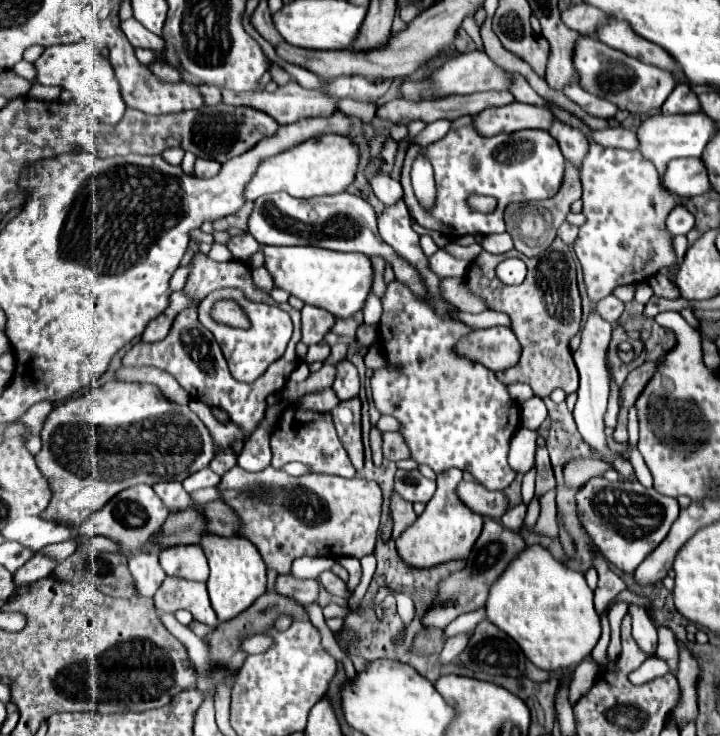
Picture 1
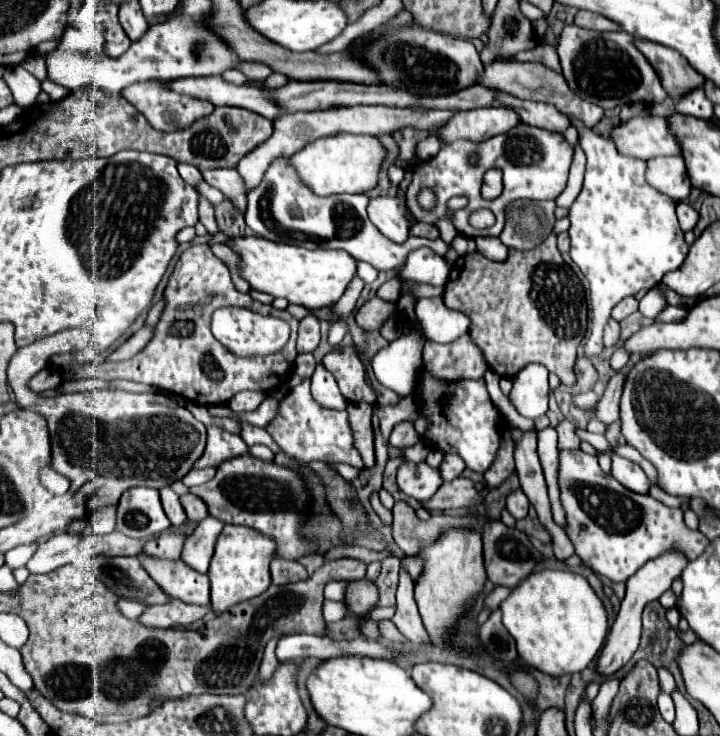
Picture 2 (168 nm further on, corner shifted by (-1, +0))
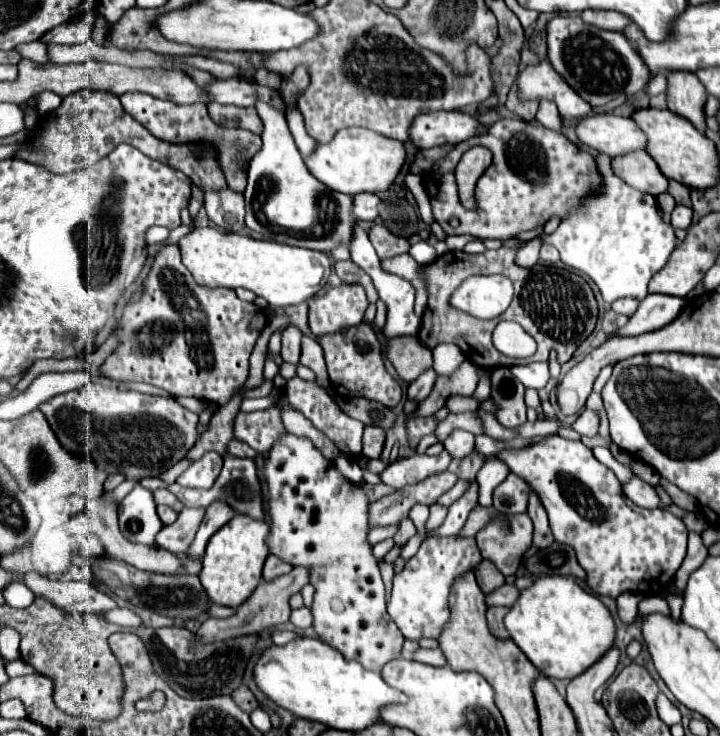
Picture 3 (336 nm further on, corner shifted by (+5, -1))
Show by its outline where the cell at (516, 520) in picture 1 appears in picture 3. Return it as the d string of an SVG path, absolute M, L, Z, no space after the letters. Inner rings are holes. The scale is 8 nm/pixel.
M509 473L507 479L493 491L493 507L505 515L525 513L527 497L529 497L527 483L521 477Z

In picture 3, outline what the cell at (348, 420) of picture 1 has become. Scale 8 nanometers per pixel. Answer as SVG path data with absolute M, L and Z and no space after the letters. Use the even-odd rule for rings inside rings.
M367 425L363 433L363 455L369 459L377 459L381 455L383 441L385 441L385 431L381 427Z

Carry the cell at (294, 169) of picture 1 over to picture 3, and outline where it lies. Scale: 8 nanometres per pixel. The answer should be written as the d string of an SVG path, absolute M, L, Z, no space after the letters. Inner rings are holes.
M349 127L341 129L329 143L315 145L313 153L303 161L309 173L339 193L379 193L385 191L397 177L405 159L405 147L401 141L387 139L375 131Z

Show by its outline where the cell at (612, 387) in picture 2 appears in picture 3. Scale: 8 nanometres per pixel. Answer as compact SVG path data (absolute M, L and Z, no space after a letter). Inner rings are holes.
M581 411L581 415L577 417L577 421L571 425L579 435L585 435L585 437L593 437L597 435L597 429L599 429L599 413L597 411Z

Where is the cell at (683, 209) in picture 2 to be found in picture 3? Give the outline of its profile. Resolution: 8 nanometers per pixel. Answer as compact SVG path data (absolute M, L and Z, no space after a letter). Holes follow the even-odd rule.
M677 205L671 213L671 225L675 229L687 229L691 225L691 217L693 217L693 211L691 207L685 207L685 205Z

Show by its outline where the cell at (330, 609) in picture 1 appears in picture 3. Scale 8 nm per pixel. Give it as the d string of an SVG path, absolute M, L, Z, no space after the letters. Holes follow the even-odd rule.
M465 537L425 539L417 555L411 557L401 569L401 573L395 573L393 579L393 591L387 603L387 611L391 619L397 623L397 627L401 629L401 633L413 641L421 637L437 639L441 627L449 619L447 597L449 597L451 583L455 581L455 577L463 575L465 571L471 571L481 559L483 557L477 549L475 539L465 539Z

